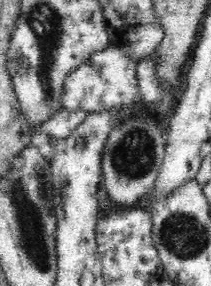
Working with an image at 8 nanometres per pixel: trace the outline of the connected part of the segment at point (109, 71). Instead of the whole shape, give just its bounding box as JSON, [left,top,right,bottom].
[61,45,138,113]

